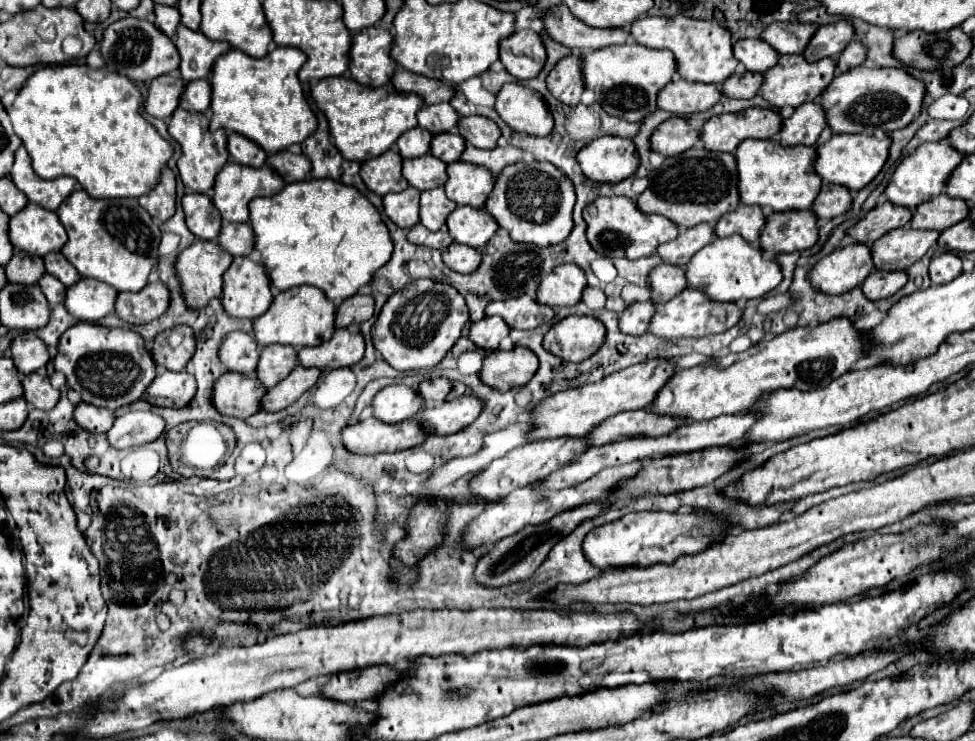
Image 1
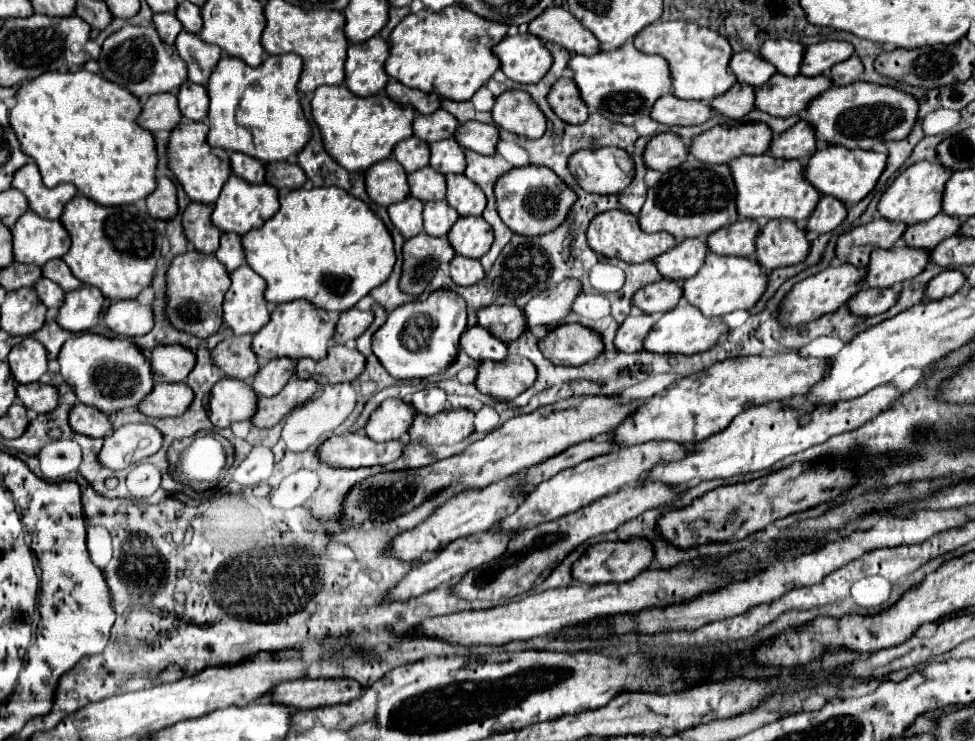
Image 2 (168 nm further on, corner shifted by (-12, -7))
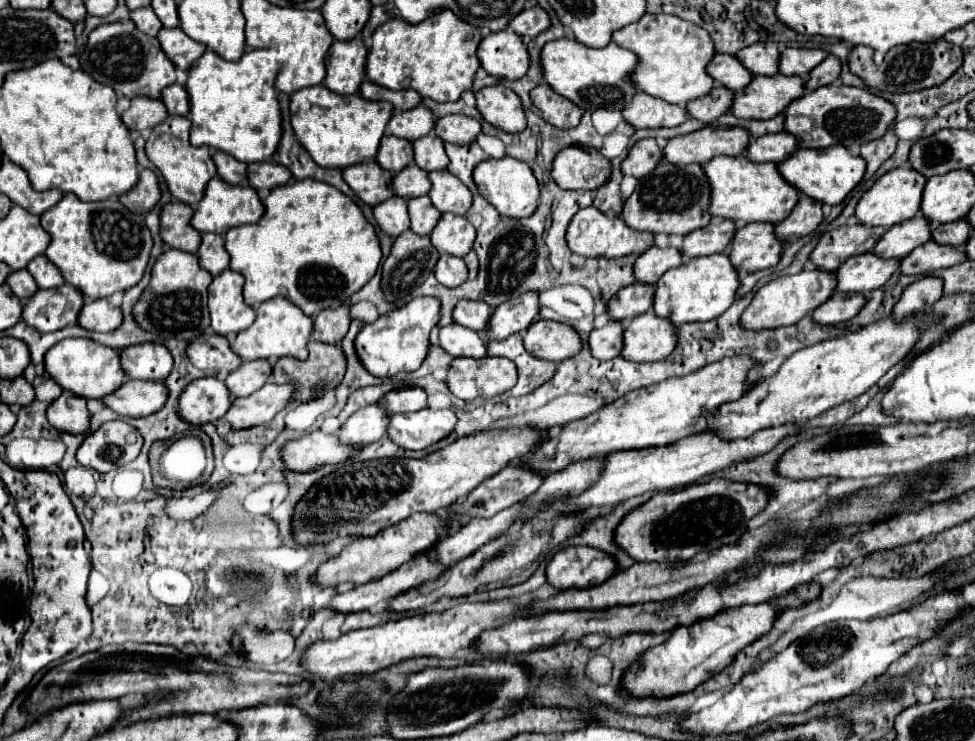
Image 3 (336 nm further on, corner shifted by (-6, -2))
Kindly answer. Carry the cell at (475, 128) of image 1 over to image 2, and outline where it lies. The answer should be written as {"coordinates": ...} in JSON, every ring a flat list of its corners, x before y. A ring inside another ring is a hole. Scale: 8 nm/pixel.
{"coordinates":[[466,122,460,124,456,130,456,140,458,144,468,150,474,150,478,154,496,154,496,144,500,140,500,132,492,124,482,124,482,122]]}

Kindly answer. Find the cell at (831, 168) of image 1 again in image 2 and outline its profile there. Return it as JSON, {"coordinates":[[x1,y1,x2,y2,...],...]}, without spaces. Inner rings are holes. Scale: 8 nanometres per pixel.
{"coordinates":[[824,146,808,160,804,174,808,182,816,186,822,194,836,196,846,206,854,206,874,190,878,178,886,168,886,160,888,160,886,156,888,154,874,150,848,150,844,146]]}

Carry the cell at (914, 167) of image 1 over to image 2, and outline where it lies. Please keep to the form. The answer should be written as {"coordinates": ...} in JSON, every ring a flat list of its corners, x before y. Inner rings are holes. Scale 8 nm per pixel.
{"coordinates":[[916,162,910,168,906,168,890,186,888,190,882,194,880,202,878,202,878,212,892,222,904,222,904,224,918,224,924,220,930,220,932,216,936,216,938,212,942,212,940,208,940,200,942,200,942,192,944,192,944,184,948,182,948,176,952,172,948,172,948,168,940,168,940,162]]}

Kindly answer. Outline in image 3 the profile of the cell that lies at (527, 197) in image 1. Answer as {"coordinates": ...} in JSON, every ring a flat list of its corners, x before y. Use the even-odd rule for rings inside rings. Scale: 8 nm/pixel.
{"coordinates":[[508,155,502,159,486,159,474,167,472,177,478,187,478,193,488,203,492,203,500,215,522,219,522,217,528,217,534,213,534,209,538,205,540,189,538,189,538,181,536,181,532,169,526,163,522,163,514,157,508,157]]}

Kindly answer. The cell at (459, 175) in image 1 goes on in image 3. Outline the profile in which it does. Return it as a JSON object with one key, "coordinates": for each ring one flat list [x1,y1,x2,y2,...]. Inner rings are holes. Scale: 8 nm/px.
{"coordinates":[[432,171,428,173,428,179,432,183,428,197,440,213,466,215,472,205,472,193,458,177,448,171]]}

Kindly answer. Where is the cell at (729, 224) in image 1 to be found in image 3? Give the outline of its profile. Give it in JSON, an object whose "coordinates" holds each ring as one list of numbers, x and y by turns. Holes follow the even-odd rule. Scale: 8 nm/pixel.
{"coordinates":[[712,221,710,225,692,231,684,237,682,255,686,257,708,257,714,253,724,253,734,237,734,221]]}

